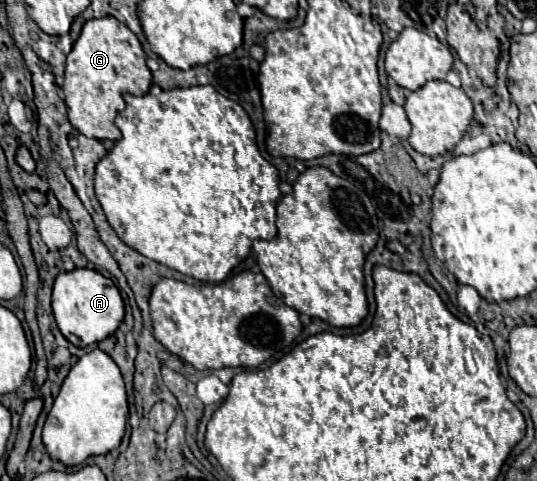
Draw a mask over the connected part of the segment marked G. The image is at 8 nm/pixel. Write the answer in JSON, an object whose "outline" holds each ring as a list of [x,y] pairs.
{"outline":[[[104,16],[98,20],[92,18],[82,26],[78,40],[66,56],[62,92],[68,120],[86,138],[108,138],[116,142],[122,138],[120,130],[114,126],[114,116],[126,106],[122,94],[128,92],[134,96],[142,96],[148,92],[150,84],[152,72],[146,66],[146,56],[136,34],[132,34],[132,30],[124,26],[124,22],[116,22],[116,18],[112,16]]]}

